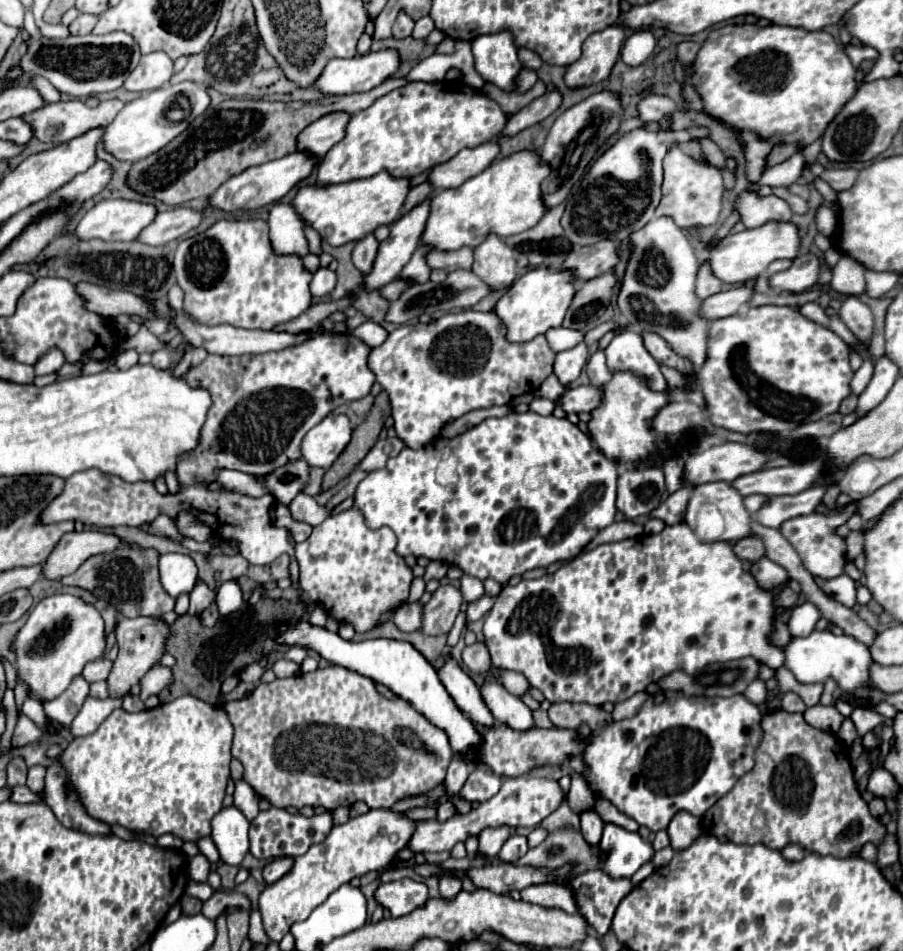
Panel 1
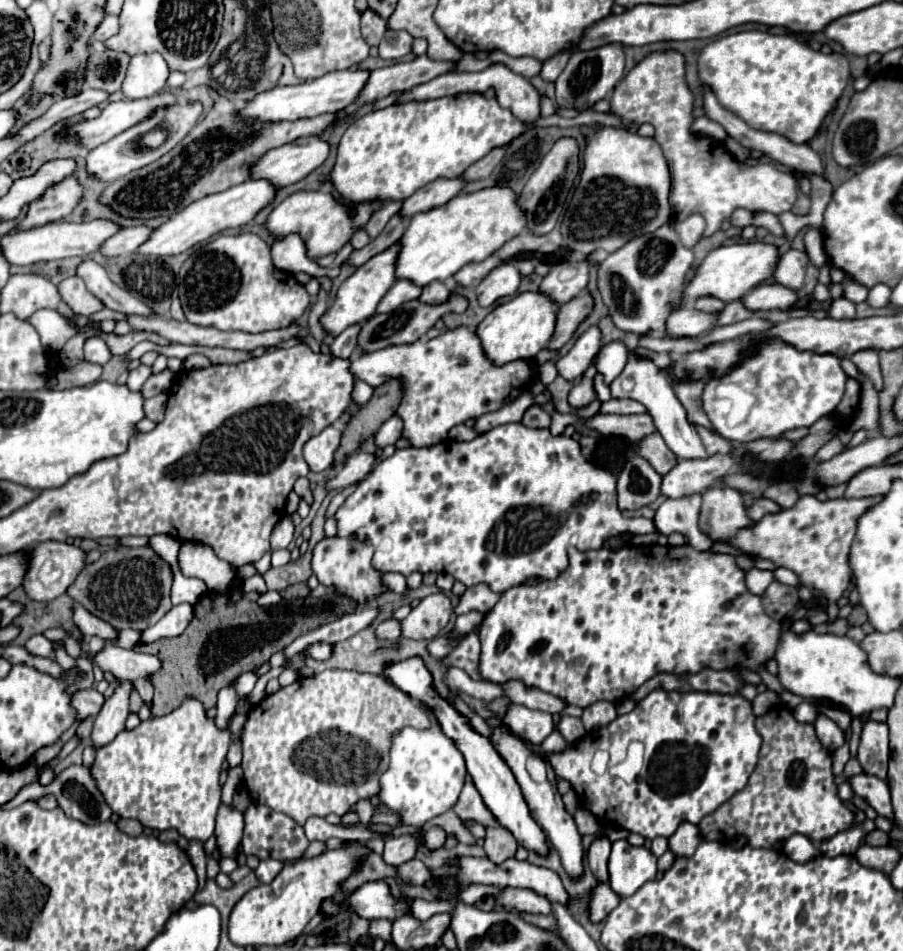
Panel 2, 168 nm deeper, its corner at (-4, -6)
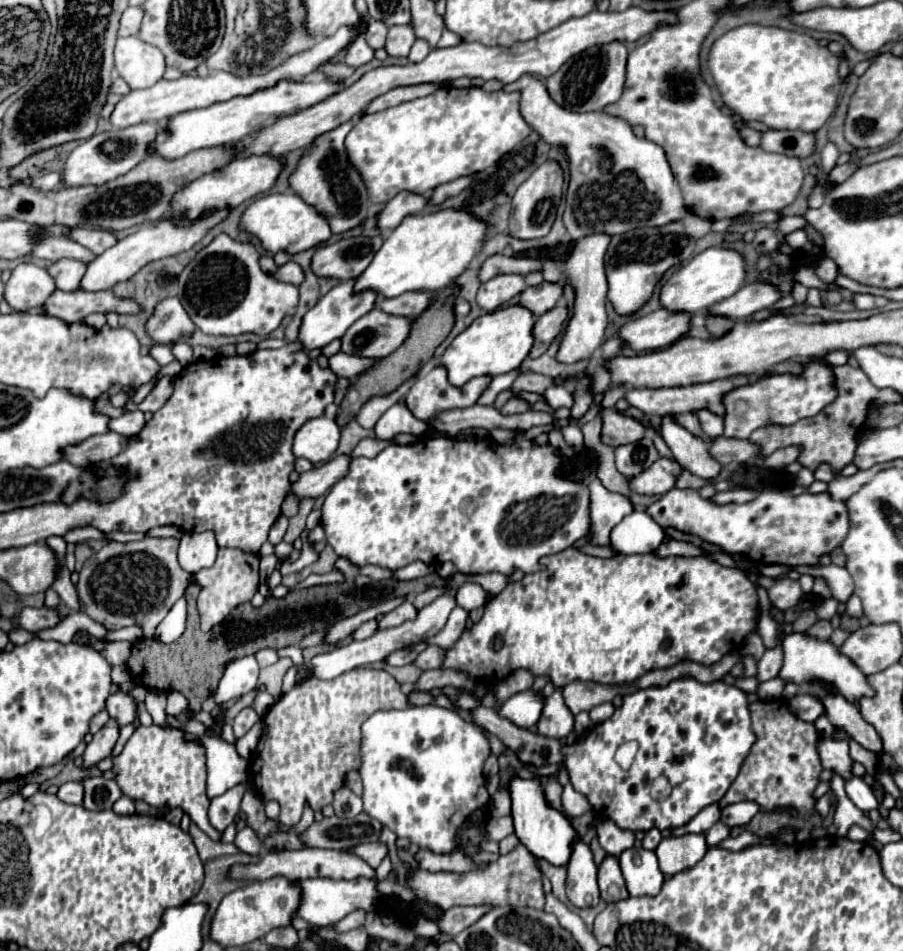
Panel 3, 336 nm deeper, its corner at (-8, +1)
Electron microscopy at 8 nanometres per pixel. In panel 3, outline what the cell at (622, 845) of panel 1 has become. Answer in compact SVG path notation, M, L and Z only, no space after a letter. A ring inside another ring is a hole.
M626 849L620 853L620 869L626 881L626 889L632 897L642 897L642 895L658 895L662 883L664 883L664 873L660 873L658 867L658 857L654 851L648 849ZM638 851L642 857L642 865L636 867L632 863L632 853Z

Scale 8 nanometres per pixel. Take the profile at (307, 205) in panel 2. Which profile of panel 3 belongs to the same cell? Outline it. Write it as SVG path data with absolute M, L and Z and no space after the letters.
M272 193L266 197L256 199L246 213L240 219L242 229L256 235L264 249L270 253L276 253L280 249L286 249L290 255L312 249L320 243L326 243L332 237L332 231L328 229L328 221L324 221L324 215L318 209L312 209L302 197L296 197L296 193Z

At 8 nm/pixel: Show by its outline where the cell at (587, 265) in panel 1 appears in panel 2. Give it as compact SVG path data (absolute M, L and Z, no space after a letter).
M562 262L542 278L538 292L548 296L556 304L566 304L588 284L588 262Z

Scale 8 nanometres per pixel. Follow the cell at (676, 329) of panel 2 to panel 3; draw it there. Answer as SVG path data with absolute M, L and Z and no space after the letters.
M658 309L626 323L620 329L620 337L636 351L662 349L690 331L692 317L692 313L668 313L668 309Z

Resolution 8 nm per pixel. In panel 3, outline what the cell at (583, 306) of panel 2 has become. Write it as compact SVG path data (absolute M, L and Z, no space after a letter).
M558 305L558 307L554 307L554 309L550 309L538 317L538 321L534 325L536 341L534 341L534 347L530 351L530 357L540 357L552 345L552 341L564 329L566 319L568 319L568 307L566 305Z

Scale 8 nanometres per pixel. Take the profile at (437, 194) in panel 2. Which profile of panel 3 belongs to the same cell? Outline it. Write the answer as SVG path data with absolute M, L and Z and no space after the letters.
M398 193L382 209L382 213L378 217L378 227L380 229L394 229L400 225L400 221L406 215L418 215L418 213L426 211L428 197L430 195L420 195L420 193Z

